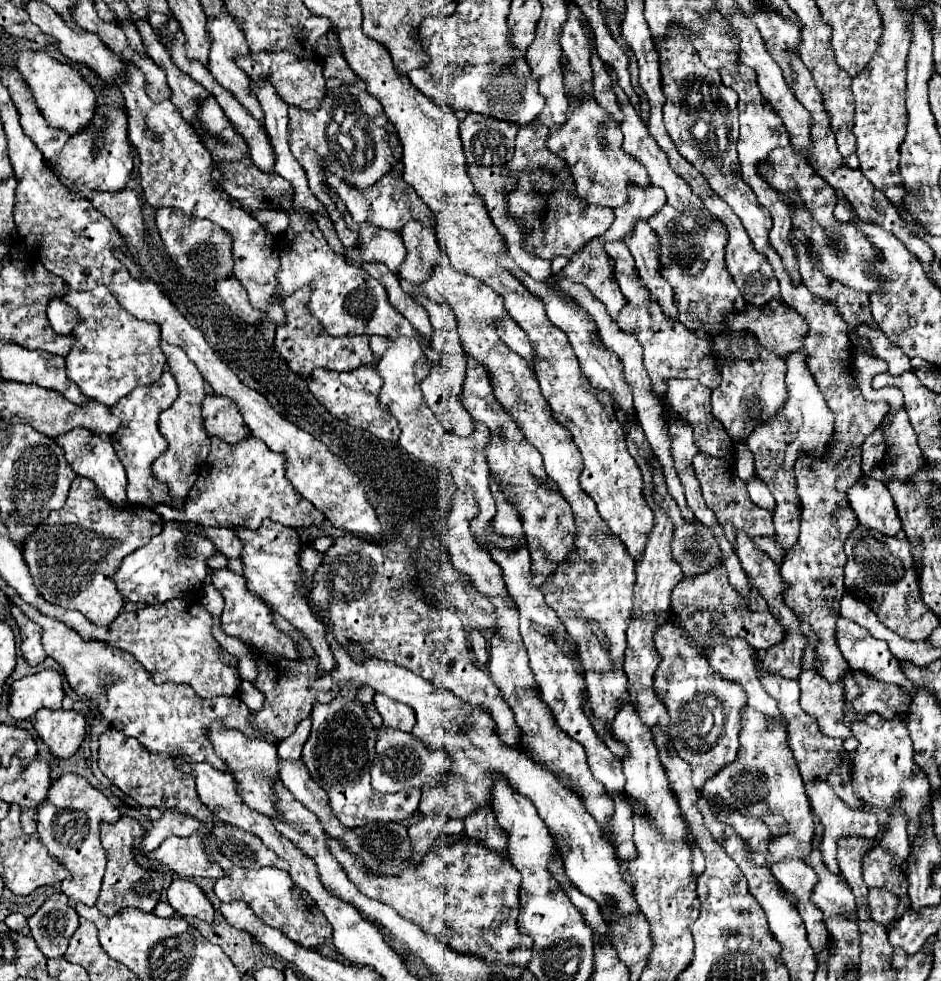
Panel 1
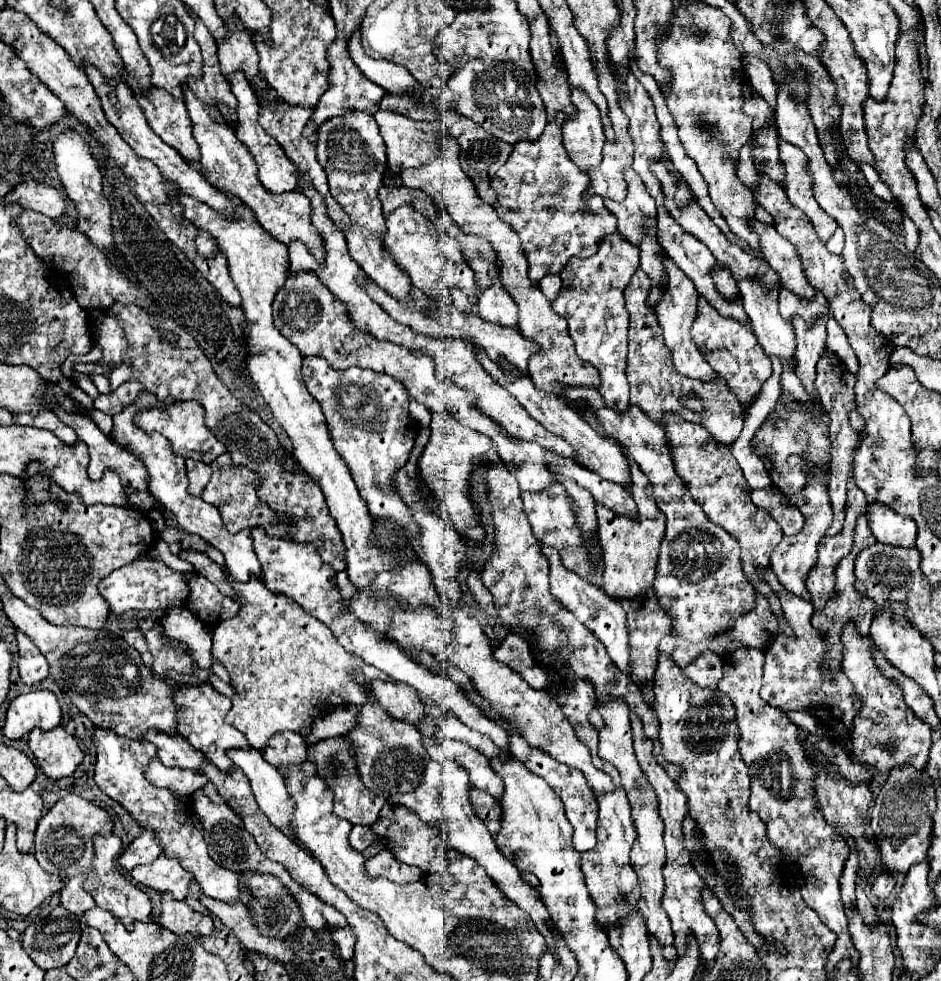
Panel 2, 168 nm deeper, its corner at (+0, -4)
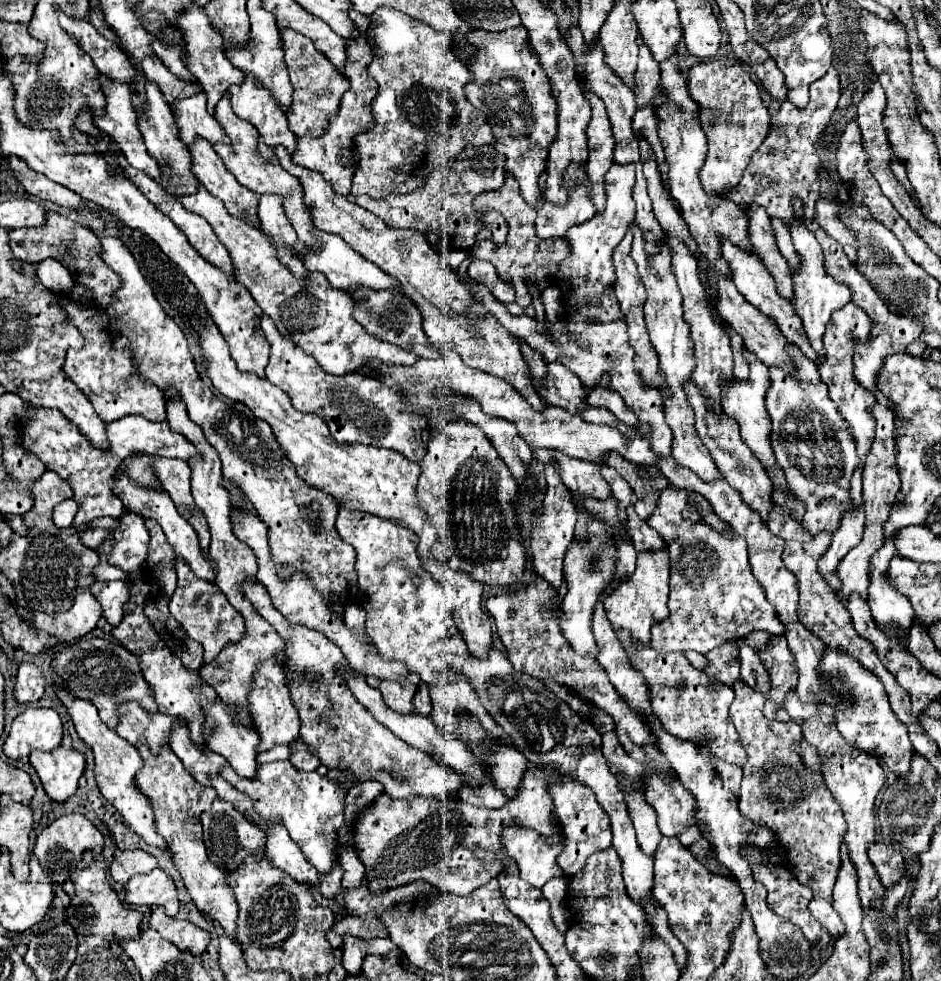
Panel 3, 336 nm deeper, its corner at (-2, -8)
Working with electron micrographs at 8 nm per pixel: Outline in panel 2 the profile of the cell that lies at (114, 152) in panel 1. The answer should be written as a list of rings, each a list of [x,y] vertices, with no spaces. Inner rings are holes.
[[[38,181],[18,183],[12,195],[8,195],[8,199],[12,199],[12,203],[20,203],[22,209],[44,213],[50,219],[64,215],[70,207],[68,197],[60,189],[52,187],[50,181],[48,183],[38,183]]]

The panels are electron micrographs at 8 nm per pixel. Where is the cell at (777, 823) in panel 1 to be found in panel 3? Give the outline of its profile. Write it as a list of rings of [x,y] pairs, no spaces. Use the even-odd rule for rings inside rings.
[[[734,683],[736,697],[730,705],[730,719],[742,739],[746,751],[744,779],[742,779],[742,795],[740,795],[740,813],[750,821],[766,823],[778,843],[786,853],[786,867],[794,877],[814,891],[814,897],[808,905],[810,915],[820,921],[822,927],[830,931],[830,935],[840,937],[846,935],[846,927],[838,913],[832,907],[832,889],[842,865],[840,847],[846,835],[846,821],[842,817],[842,809],[830,795],[826,783],[820,773],[808,771],[800,751],[794,751],[794,741],[802,739],[802,729],[794,721],[770,721],[762,715],[764,695],[752,689],[746,683]],[[790,773],[800,777],[800,791],[792,791]]]

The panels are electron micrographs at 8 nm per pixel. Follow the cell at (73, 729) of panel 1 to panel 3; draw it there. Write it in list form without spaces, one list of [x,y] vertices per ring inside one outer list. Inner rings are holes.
[[[58,745],[52,751],[32,751],[28,759],[38,773],[44,791],[54,801],[64,801],[76,793],[84,773],[84,755],[80,751]]]

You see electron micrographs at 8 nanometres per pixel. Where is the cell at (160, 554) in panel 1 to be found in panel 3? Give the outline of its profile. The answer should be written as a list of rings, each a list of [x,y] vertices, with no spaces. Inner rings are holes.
[[[96,581],[90,591],[100,601],[102,615],[116,627],[122,621],[122,607],[130,599],[130,585],[126,581]]]

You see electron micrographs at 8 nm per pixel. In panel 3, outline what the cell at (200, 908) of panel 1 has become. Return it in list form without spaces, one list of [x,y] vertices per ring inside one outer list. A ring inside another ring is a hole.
[[[156,907],[152,911],[150,927],[156,929],[164,939],[174,943],[182,951],[190,949],[192,953],[202,953],[210,943],[210,935],[204,929],[196,927],[194,923],[190,923],[186,919],[168,917],[164,913],[164,907]]]

